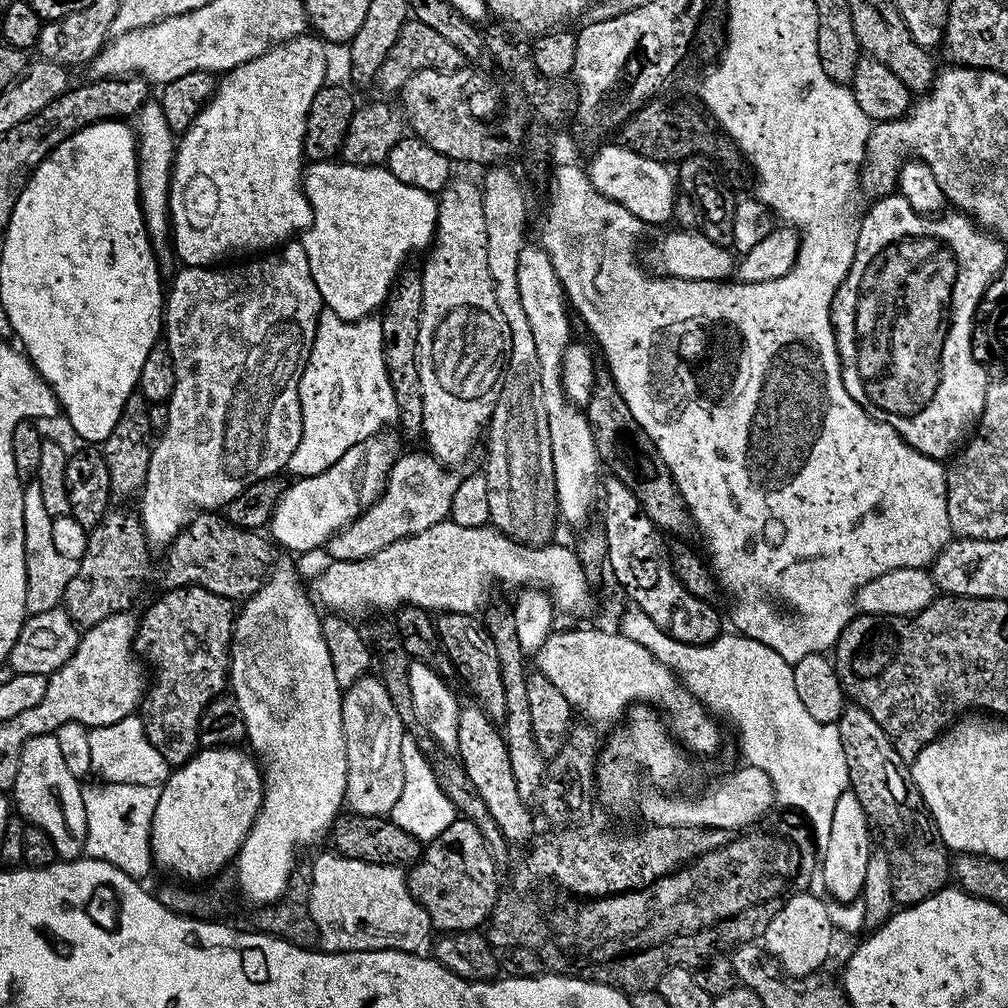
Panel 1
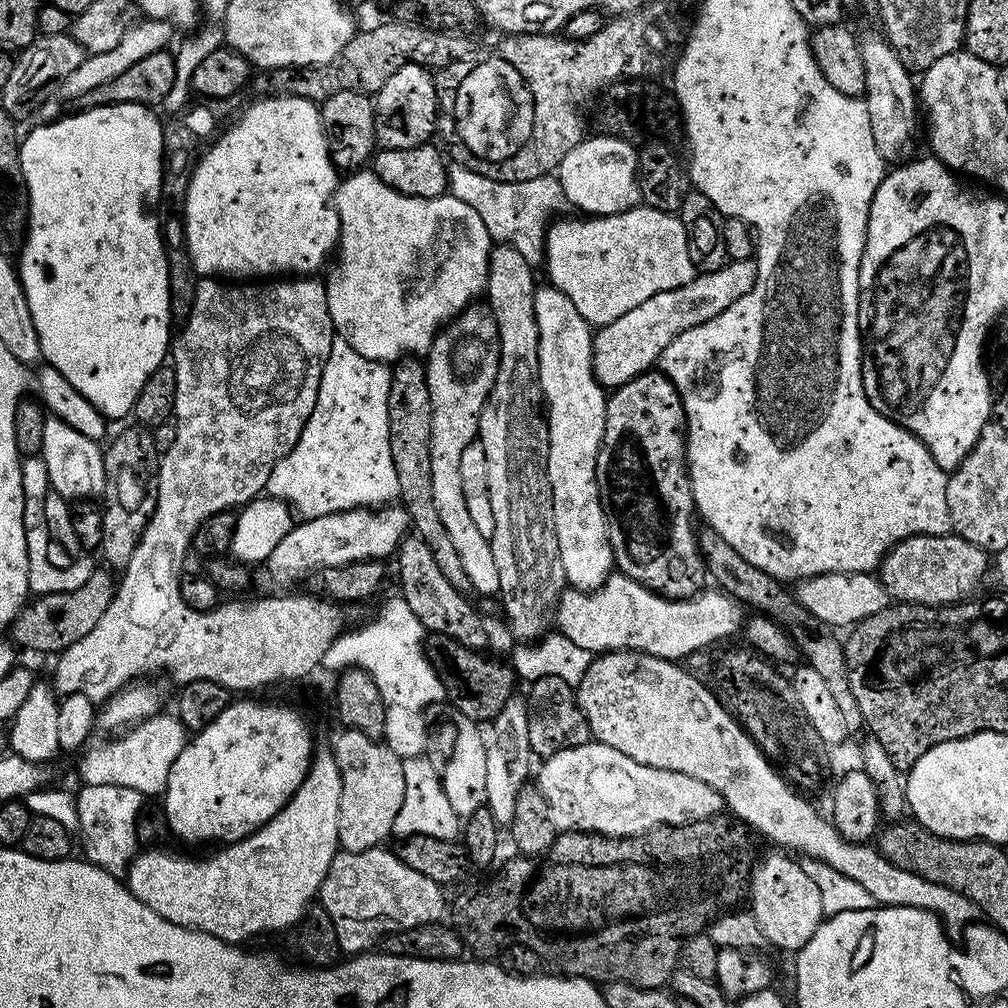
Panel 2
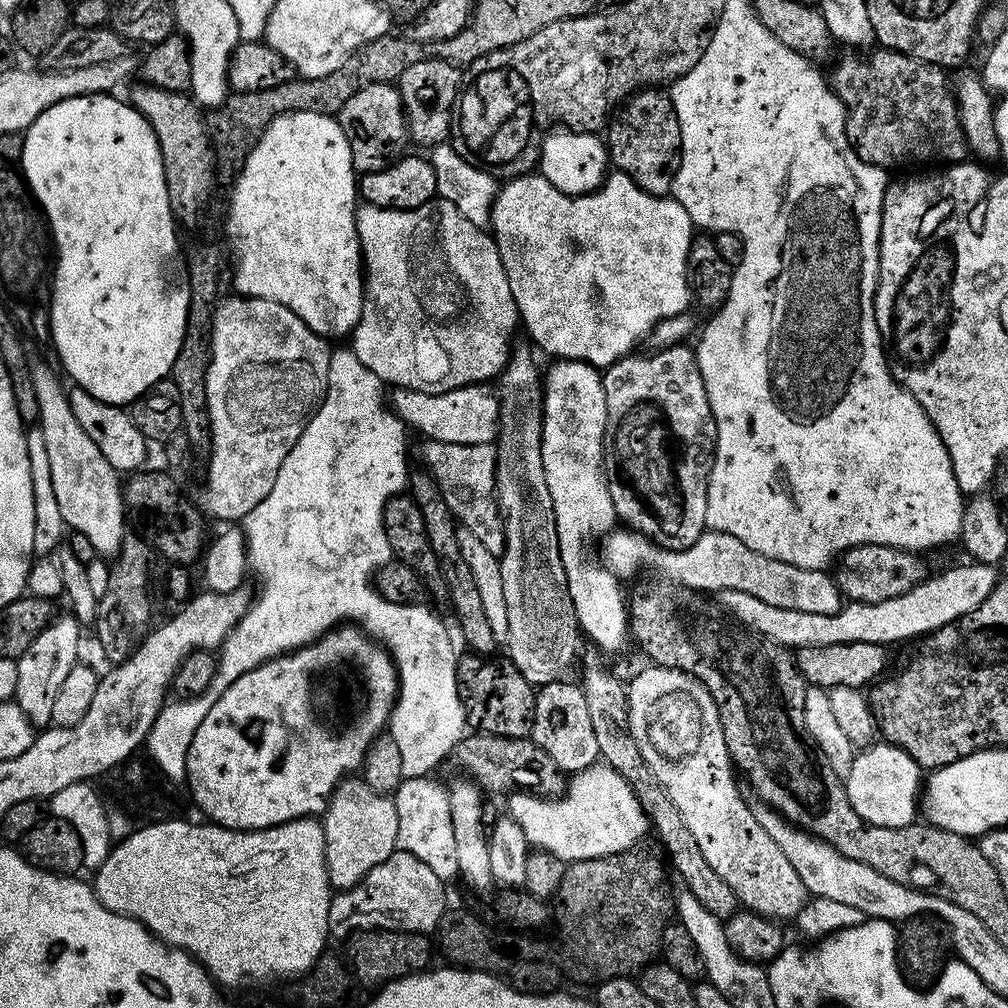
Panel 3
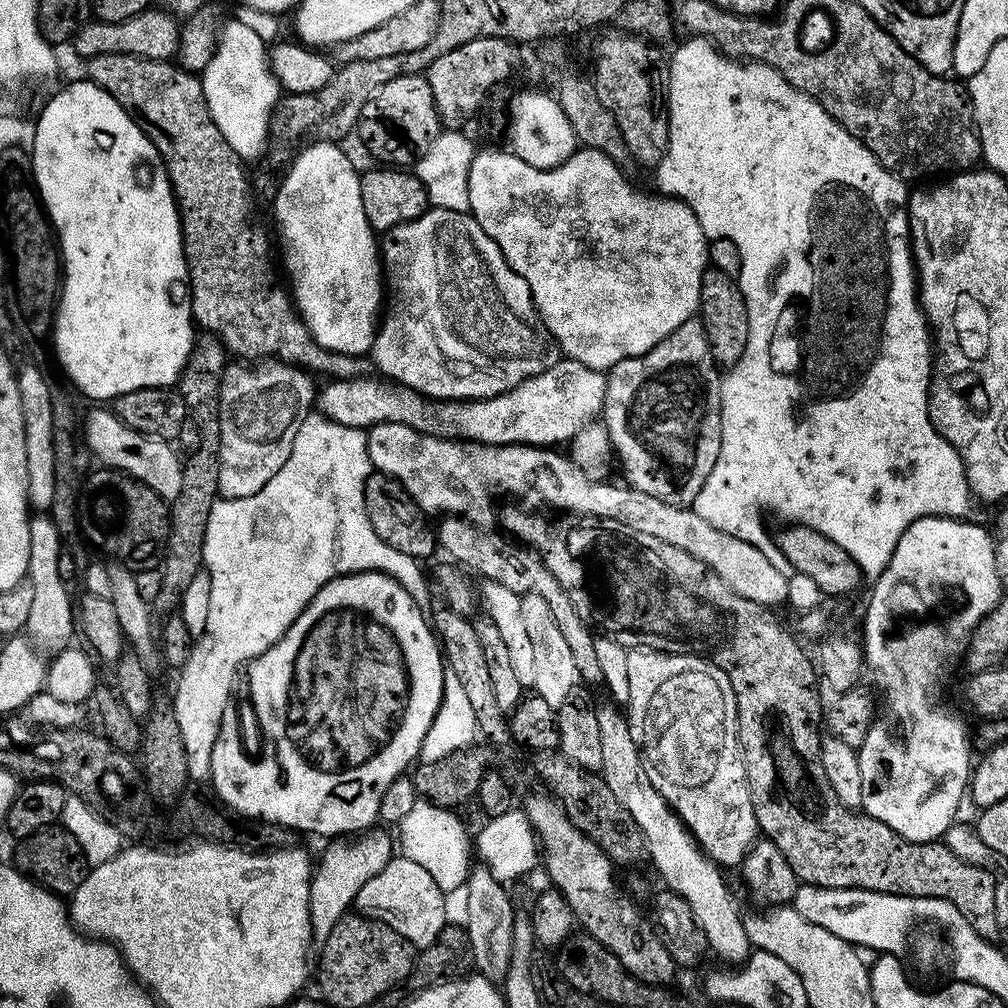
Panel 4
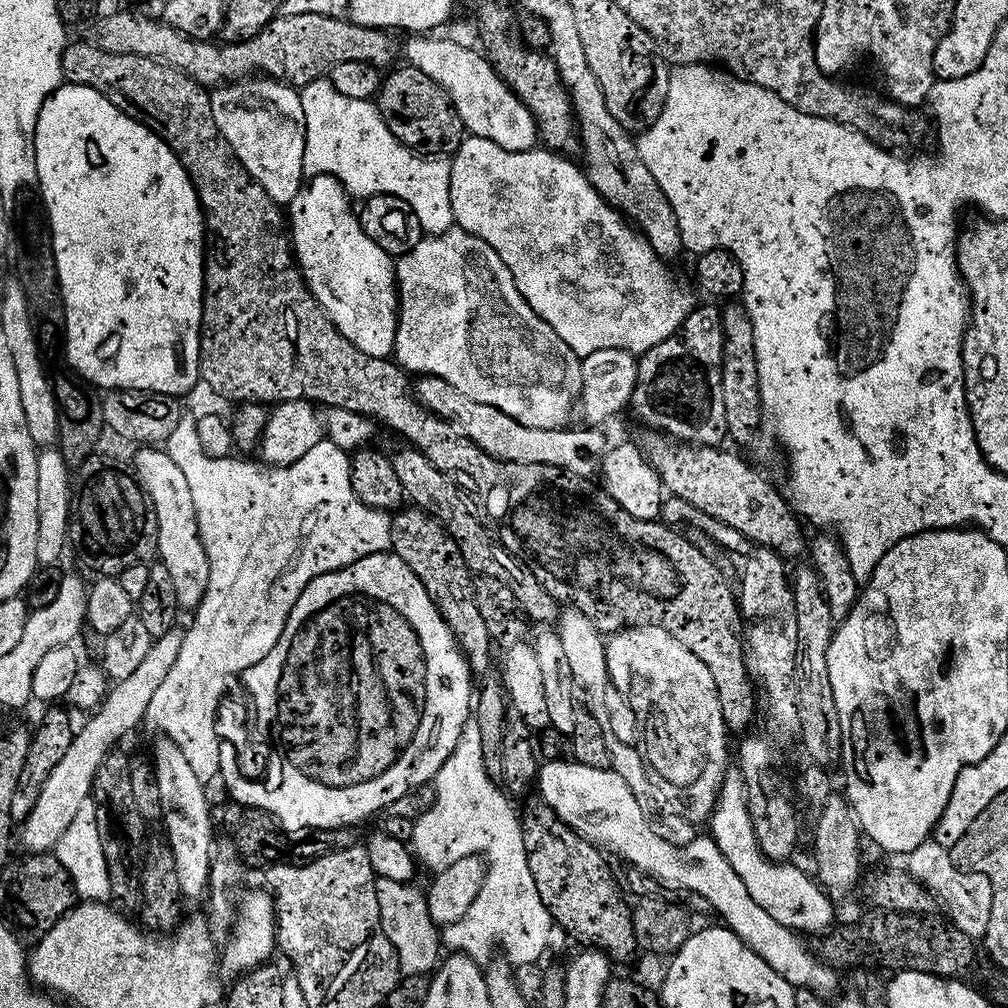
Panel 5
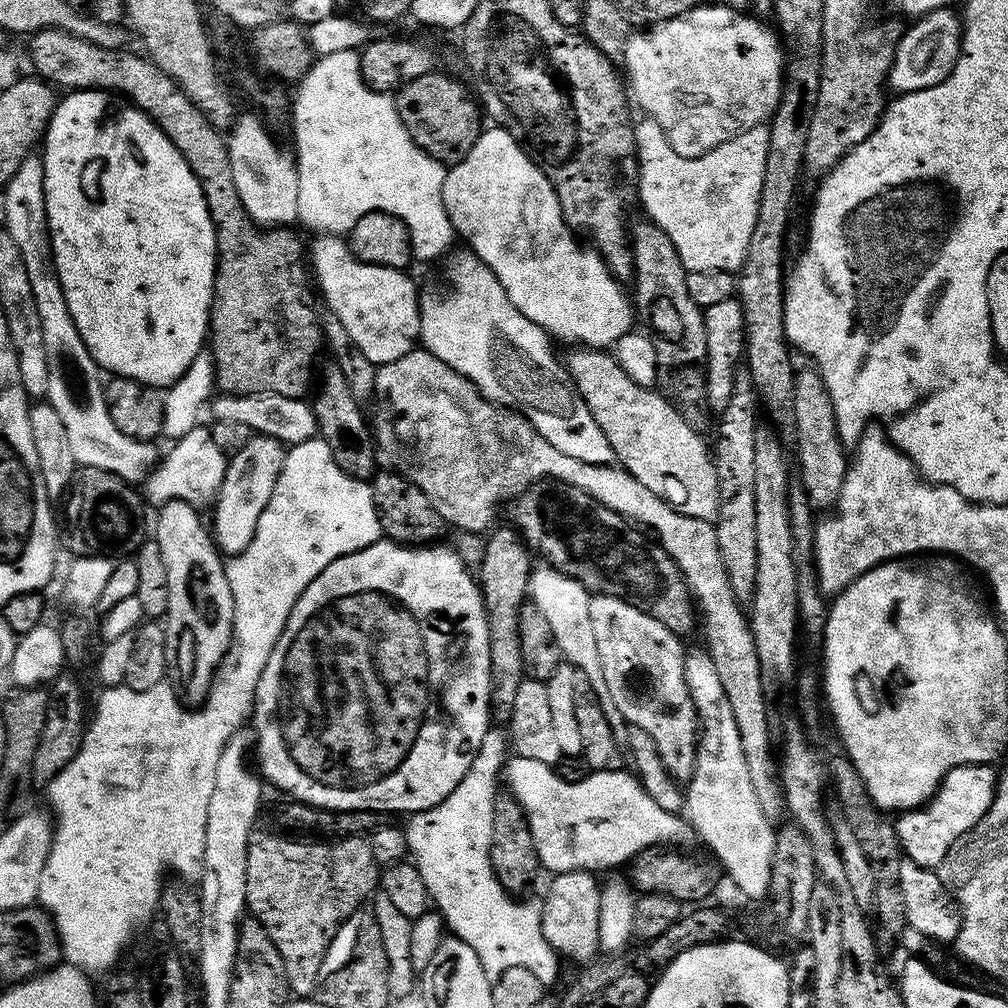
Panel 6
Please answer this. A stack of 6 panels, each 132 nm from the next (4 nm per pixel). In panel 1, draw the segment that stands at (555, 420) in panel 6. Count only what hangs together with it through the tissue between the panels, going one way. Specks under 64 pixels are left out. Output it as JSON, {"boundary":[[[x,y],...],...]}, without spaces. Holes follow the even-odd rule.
{"boundary":[[[331,160],[309,163],[303,169],[302,183],[304,197],[312,207],[312,224],[304,229],[302,243],[323,307],[343,320],[371,317],[375,313],[372,311],[375,308],[377,311],[387,300],[388,292],[405,267],[404,259],[411,252],[423,253],[432,243],[436,234],[437,205],[433,193],[398,182],[384,166],[363,168]]]}

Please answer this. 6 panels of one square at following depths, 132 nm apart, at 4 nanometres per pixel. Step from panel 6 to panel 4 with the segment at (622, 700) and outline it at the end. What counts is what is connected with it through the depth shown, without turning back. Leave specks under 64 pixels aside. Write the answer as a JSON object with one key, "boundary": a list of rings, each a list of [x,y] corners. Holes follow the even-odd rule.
{"boundary":[[[655,647],[631,649],[626,658],[626,667],[628,677],[630,677],[630,698],[626,705],[626,719],[630,734],[634,738],[634,746],[638,746],[640,751],[642,766],[646,770],[646,778],[650,778],[654,790],[658,790],[658,794],[662,794],[662,798],[668,803],[668,807],[676,811],[681,822],[690,829],[696,843],[704,849],[704,853],[709,858],[716,861],[717,865],[720,866],[725,866],[724,864],[739,865],[744,854],[757,841],[758,829],[754,806],[748,789],[746,770],[744,769],[744,755],[740,752],[740,740],[736,736],[736,699],[734,698],[734,690],[730,686],[730,678],[718,666],[714,666],[702,656],[666,652],[657,650]]]}

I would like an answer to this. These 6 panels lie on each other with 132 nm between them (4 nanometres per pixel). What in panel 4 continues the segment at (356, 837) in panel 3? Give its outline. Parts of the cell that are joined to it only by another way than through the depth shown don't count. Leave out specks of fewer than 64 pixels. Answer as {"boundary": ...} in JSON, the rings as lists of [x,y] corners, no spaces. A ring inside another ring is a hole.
{"boundary":[[[379,828],[373,829],[364,835],[349,840],[333,839],[323,854],[322,860],[315,865],[312,880],[308,910],[311,920],[311,941],[322,946],[330,936],[337,922],[347,915],[355,903],[358,891],[372,878],[388,865],[394,856],[394,840]]]}

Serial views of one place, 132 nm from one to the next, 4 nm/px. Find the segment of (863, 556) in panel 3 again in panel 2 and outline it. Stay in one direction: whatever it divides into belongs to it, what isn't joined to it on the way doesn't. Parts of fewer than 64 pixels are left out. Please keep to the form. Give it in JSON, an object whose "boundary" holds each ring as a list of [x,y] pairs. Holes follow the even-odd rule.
{"boundary":[[[955,534],[942,536],[911,536],[899,540],[880,562],[878,578],[884,583],[893,601],[925,604],[939,608],[946,604],[964,602],[990,572],[990,556],[984,549],[966,542]]]}

